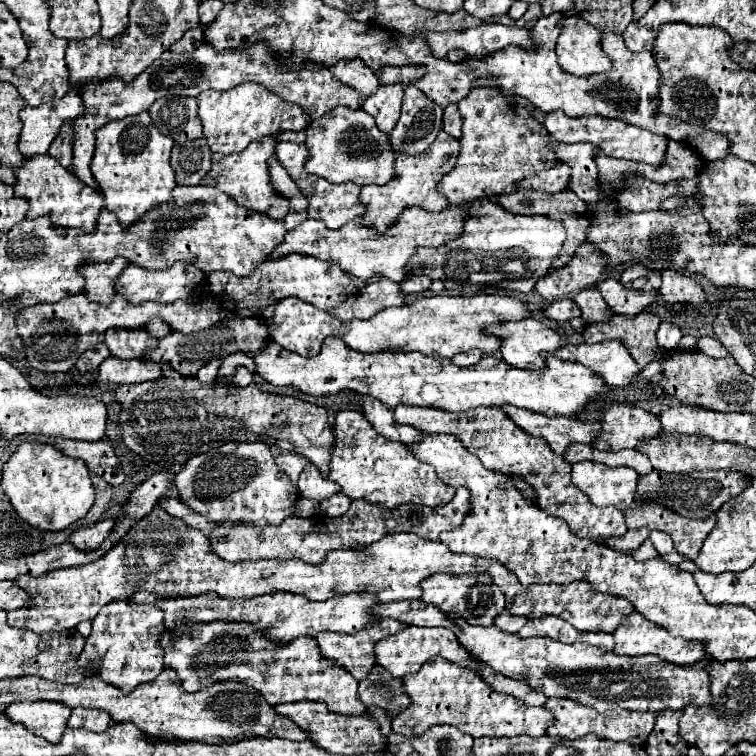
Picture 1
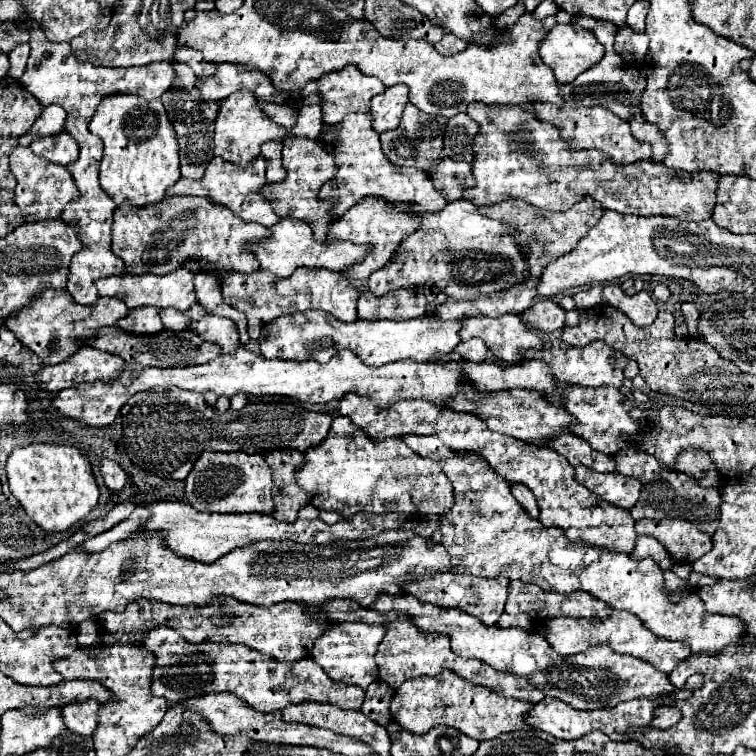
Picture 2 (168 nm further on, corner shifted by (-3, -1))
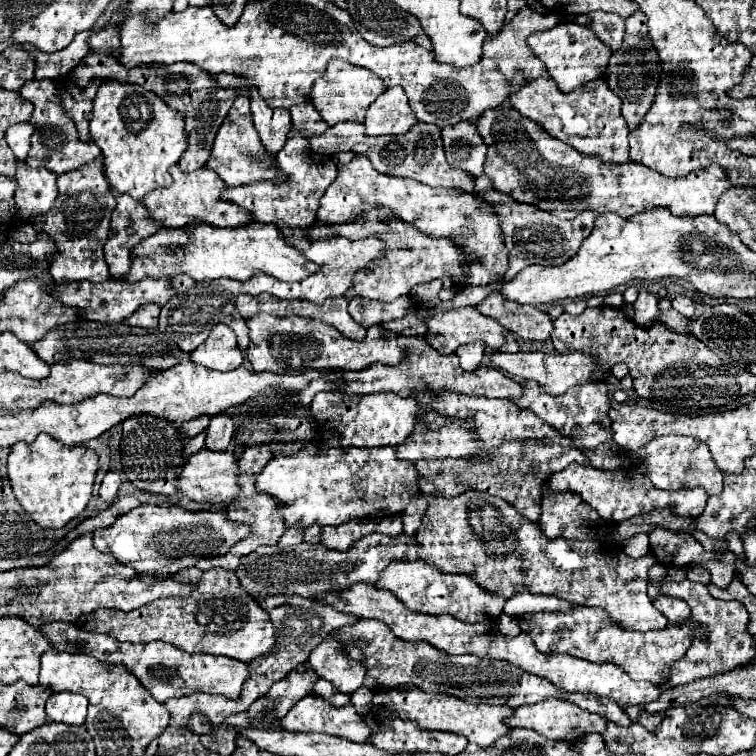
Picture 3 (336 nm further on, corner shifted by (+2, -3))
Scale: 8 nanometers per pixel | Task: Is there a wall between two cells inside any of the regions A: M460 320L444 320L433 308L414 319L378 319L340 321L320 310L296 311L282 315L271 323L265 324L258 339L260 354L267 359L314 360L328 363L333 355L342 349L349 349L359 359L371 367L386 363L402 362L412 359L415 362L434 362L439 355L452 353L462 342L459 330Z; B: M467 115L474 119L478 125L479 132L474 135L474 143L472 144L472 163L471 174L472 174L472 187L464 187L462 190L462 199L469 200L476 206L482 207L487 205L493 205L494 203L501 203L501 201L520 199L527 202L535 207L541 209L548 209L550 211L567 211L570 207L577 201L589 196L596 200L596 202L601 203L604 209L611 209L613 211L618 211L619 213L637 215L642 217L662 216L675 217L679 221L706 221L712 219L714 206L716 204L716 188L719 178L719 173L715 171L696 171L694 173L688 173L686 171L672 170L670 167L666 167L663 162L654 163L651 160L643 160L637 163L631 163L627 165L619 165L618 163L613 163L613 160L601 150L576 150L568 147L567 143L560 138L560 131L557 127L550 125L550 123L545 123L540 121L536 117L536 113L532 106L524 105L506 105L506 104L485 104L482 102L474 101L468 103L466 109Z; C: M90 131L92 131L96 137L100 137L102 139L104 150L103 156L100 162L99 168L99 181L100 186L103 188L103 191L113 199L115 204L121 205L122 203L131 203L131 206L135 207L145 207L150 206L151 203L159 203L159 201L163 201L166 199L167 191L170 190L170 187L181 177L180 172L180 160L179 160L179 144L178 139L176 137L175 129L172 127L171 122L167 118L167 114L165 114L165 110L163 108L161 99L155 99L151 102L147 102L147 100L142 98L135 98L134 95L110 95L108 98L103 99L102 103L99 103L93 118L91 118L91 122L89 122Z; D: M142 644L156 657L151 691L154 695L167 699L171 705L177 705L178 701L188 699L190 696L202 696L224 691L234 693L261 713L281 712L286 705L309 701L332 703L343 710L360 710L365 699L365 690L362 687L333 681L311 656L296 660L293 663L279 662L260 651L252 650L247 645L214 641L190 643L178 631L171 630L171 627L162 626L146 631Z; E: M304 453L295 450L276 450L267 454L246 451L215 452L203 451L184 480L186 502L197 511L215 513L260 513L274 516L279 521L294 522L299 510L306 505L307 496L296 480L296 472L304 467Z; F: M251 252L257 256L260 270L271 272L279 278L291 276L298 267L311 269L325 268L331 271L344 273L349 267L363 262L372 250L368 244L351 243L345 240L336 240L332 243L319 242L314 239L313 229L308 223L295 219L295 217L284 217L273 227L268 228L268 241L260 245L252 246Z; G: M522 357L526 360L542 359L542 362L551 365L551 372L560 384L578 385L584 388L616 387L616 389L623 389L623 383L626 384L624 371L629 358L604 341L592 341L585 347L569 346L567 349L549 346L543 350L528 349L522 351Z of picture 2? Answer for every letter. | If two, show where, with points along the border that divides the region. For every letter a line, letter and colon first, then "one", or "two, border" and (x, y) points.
A: one
B: one
C: one
D: one
E: two, border (264, 454), (265, 462), (270, 468), (272, 476), (273, 514)
F: one
G: one

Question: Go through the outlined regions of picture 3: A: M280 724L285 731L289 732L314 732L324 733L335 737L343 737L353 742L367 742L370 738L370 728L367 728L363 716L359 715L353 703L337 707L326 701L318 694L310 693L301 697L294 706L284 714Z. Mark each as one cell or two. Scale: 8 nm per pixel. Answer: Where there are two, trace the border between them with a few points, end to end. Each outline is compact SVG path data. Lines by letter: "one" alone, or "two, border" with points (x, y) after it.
A: one

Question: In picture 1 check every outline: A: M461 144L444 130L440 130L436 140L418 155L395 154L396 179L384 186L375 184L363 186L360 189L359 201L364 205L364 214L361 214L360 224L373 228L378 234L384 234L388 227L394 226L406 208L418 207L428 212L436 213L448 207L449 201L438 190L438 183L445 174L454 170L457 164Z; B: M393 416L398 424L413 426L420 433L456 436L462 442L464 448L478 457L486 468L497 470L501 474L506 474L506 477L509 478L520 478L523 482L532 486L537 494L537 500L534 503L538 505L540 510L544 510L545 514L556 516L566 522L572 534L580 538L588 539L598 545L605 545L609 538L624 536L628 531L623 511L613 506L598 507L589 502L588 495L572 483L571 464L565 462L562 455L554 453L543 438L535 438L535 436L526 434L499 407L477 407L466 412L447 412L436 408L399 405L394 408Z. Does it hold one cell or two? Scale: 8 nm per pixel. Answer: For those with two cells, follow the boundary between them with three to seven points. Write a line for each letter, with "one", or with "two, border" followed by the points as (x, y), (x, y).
A: one
B: one

